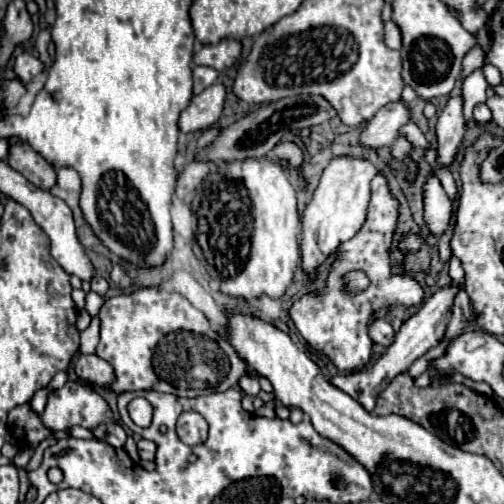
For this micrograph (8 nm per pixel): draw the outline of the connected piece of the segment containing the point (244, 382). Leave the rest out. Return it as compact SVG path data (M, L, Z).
M250 375L242 376L238 382L238 385L246 394L252 396L257 396L261 390L258 379Z

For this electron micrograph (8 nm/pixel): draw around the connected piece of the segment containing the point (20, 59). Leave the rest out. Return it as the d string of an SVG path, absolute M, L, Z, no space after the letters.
M22 52L20 56L16 56L14 60L14 72L22 82L30 82L36 74L42 72L42 62L38 58L34 58L28 52Z

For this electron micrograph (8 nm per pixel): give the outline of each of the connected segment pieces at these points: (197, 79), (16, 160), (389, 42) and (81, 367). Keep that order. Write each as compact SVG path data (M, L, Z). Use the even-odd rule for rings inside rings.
M194 66L192 76L194 76L194 94L200 94L218 80L218 72L208 66Z
M18 144L10 148L10 158L8 164L18 170L24 178L28 178L32 184L36 184L42 190L48 190L56 182L56 172L50 162L46 162L32 146Z
M386 22L384 26L384 42L390 50L400 50L402 46L402 38L400 38L400 30L394 22Z
M78 354L74 360L74 370L80 376L80 380L96 384L96 386L108 386L114 380L114 372L112 366L98 358L96 354L86 356L86 354Z

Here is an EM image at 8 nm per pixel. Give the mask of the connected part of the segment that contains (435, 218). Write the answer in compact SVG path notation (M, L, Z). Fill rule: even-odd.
M432 176L424 184L424 220L430 228L430 232L442 234L450 224L450 216L452 216L450 198L446 196L440 180L436 176Z

